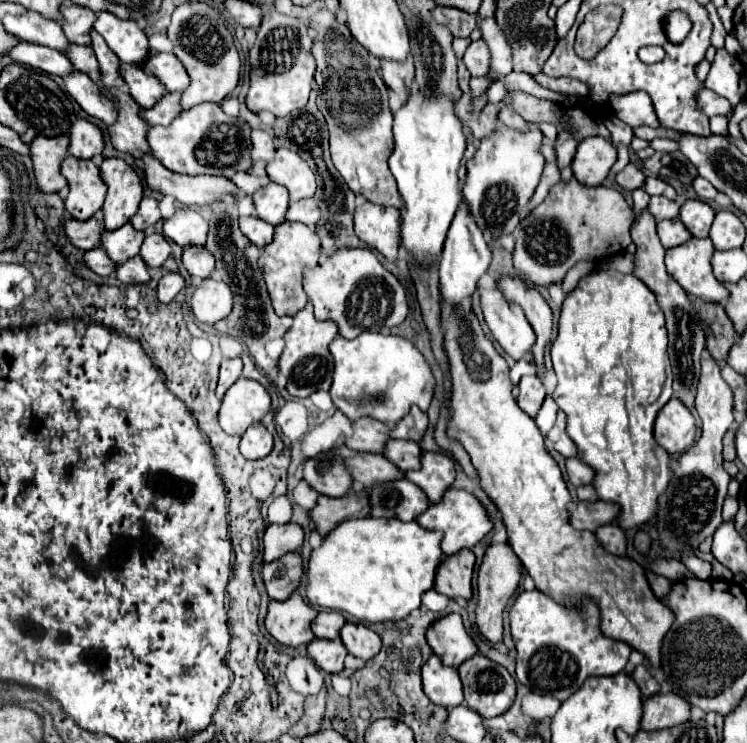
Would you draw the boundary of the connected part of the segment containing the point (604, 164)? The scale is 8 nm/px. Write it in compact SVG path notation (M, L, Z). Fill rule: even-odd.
M592 136L578 144L576 156L572 160L572 172L574 178L580 180L580 184L600 186L614 162L616 162L616 148L608 140Z

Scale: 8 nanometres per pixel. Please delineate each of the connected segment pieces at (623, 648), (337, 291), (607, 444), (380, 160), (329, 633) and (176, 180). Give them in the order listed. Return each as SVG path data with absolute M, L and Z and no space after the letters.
M529 575L524 579L523 588L524 592L510 608L510 630L518 652L516 676L520 684L532 692L564 702L588 676L614 676L626 668L632 648L626 642L600 634L596 604L588 604L588 612L564 608L540 590L533 590L535 584Z
M344 248L338 250L334 256L330 256L322 266L316 266L314 270L308 270L304 274L304 290L314 304L314 316L316 320L332 320L338 324L340 336L344 338L356 338L364 330L384 332L392 326L398 326L404 322L408 314L406 304L406 292L402 284L378 262L376 254L368 248Z
M614 270L584 276L574 292L562 304L558 320L558 336L550 346L552 364L558 376L554 400L568 416L568 436L576 444L580 458L596 476L592 486L600 500L610 500L620 506L616 524L622 530L640 528L660 510L660 496L666 492L672 478L670 458L666 450L656 450L652 436L658 410L670 400L668 390L668 338L664 326L664 312L654 292L632 274L618 274Z
M320 10L314 18L320 20L312 46L312 54L318 64L318 108L328 122L332 162L354 194L362 194L368 202L380 206L402 208L396 180L392 180L392 172L388 170L388 156L394 150L394 136L386 84L380 78L378 68L372 64L370 54L358 46L346 24L340 24L328 10Z
M318 612L318 616L312 622L312 632L316 634L316 638L334 640L338 638L338 632L344 626L344 622L346 620L340 612Z
M142 154L138 160L142 162L144 180L150 190L158 194L170 194L186 206L212 204L224 194L244 196L244 192L240 192L228 178L176 174L164 168L152 154Z

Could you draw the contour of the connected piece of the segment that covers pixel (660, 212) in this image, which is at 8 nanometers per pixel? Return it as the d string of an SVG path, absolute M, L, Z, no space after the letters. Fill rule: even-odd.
M652 196L648 202L648 212L656 218L656 220L666 220L666 218L676 218L678 216L678 202L672 202L664 196Z

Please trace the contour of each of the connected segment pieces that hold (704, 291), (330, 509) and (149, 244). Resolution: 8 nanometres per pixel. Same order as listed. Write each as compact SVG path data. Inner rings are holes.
M692 238L686 244L666 250L666 270L690 296L722 304L728 300L728 290L712 274L712 252L714 244L710 238Z
M348 492L344 498L320 496L318 504L310 510L316 532L326 536L334 526L348 518L364 518L370 514L366 492Z
M146 232L144 244L140 248L140 258L148 264L148 268L160 268L168 256L170 256L168 240L158 232Z

